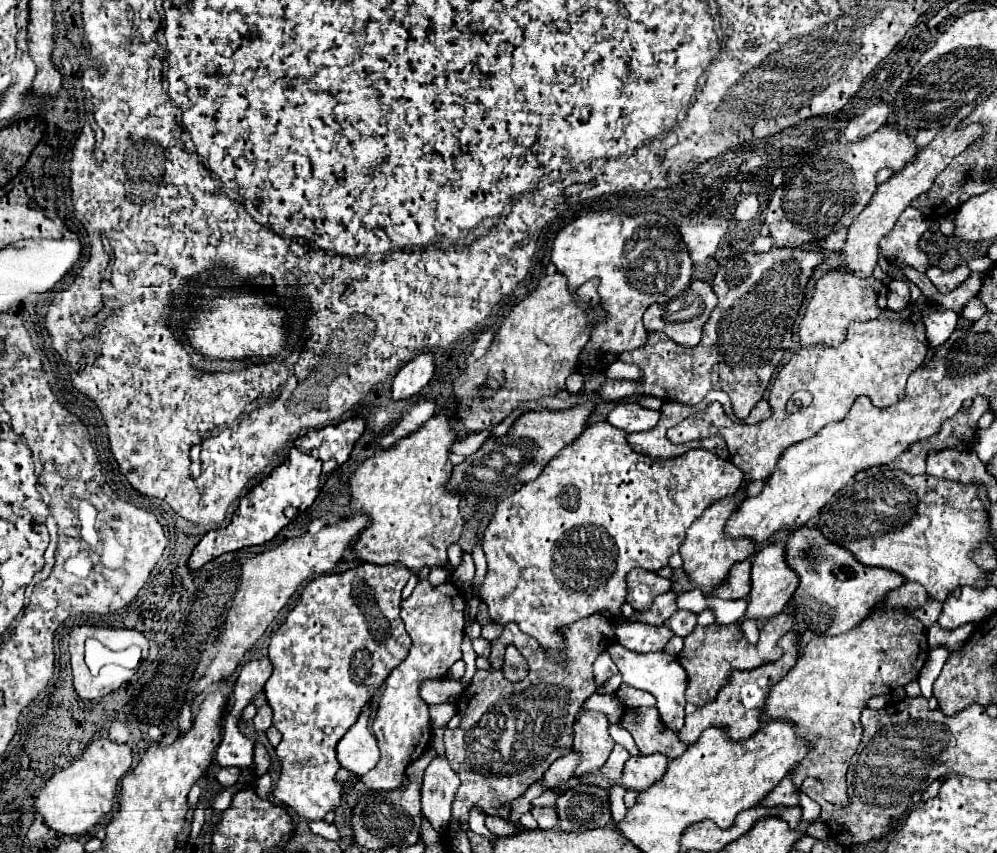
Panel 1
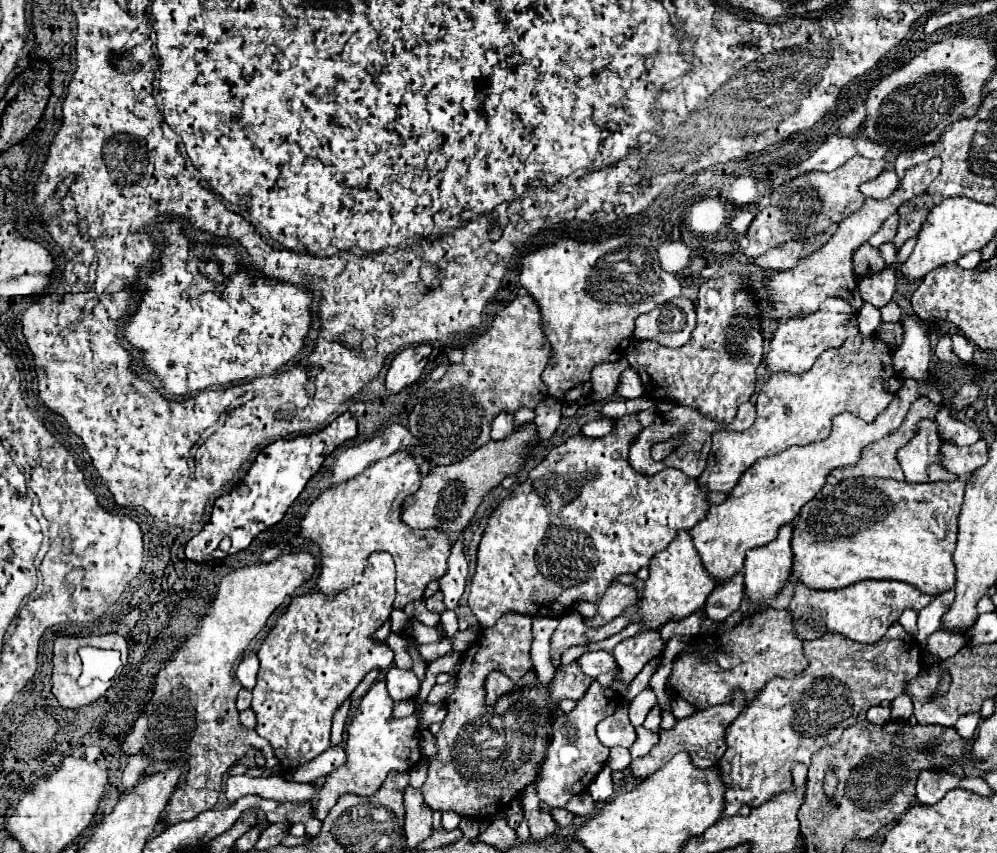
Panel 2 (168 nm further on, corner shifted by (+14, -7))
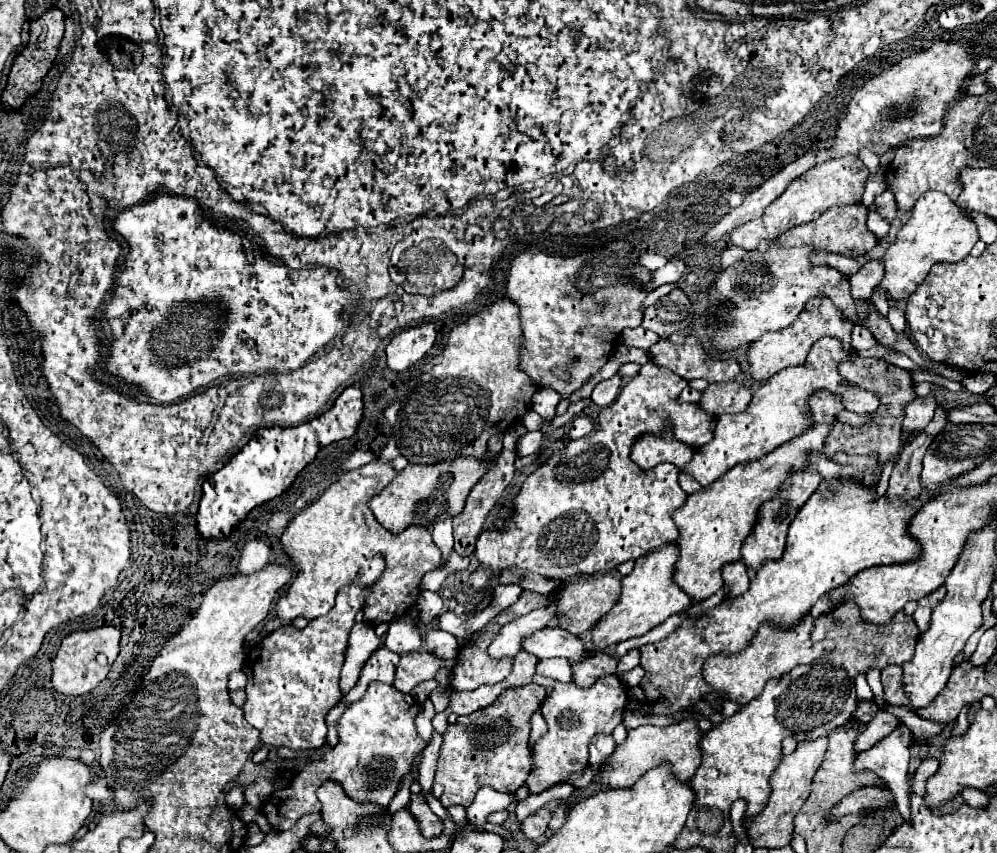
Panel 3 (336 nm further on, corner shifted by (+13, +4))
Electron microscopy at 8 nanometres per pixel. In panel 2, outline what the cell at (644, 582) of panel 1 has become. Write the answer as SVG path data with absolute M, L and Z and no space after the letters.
M612 583L606 591L606 595L600 599L598 603L598 615L594 617L592 627L604 625L608 621L612 621L614 617L618 617L624 609L628 609L630 605L634 605L638 601L638 591L632 585L624 585L624 583Z

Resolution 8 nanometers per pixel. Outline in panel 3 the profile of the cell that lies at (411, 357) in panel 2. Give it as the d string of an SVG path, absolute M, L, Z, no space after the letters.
M431 322L405 328L387 344L387 364L393 372L413 366L435 342L435 326Z

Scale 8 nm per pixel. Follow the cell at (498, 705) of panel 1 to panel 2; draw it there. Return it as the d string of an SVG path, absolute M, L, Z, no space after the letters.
M508 613L494 627L482 629L478 641L464 651L458 687L446 699L448 715L436 733L436 755L430 757L428 777L420 789L430 809L468 813L468 817L488 819L496 815L514 793L522 793L536 779L550 743L552 711L558 709L562 699L578 701L592 679L580 671L576 661L572 661L556 667L550 685L542 685L536 677L532 687L504 693L494 705L486 703L484 681L492 669L504 671L514 681L534 669L530 659L532 641L530 615Z

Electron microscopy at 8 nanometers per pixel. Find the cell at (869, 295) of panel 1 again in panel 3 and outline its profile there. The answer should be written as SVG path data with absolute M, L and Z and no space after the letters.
M813 298L805 304L803 312L797 316L797 320L789 328L783 328L783 330L777 330L777 332L767 332L757 342L753 342L749 346L751 378L757 380L757 382L763 382L763 380L769 380L775 372L779 372L783 368L801 364L805 360L805 356L809 354L809 348L823 336L839 338L845 348L851 348L851 330L853 330L853 322L845 320L841 316L841 312L833 306L831 300Z

